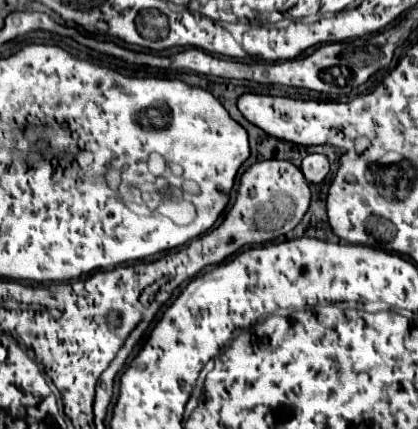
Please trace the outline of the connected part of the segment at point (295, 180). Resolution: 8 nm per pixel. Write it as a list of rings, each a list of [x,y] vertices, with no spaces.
[[[279,159],[253,163],[241,175],[235,203],[227,211],[223,223],[217,229],[211,229],[205,235],[191,241],[191,279],[203,267],[219,265],[243,247],[269,243],[289,233],[307,213],[309,201],[311,201],[311,189],[309,183],[303,179],[299,167]]]

